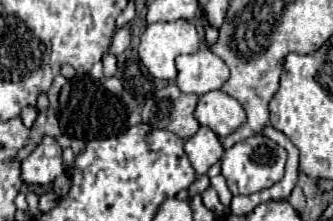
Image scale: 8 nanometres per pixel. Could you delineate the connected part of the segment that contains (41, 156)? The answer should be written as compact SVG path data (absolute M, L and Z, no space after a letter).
M44 137L44 141L34 149L34 153L22 161L24 183L48 185L62 173L62 149L52 137Z

